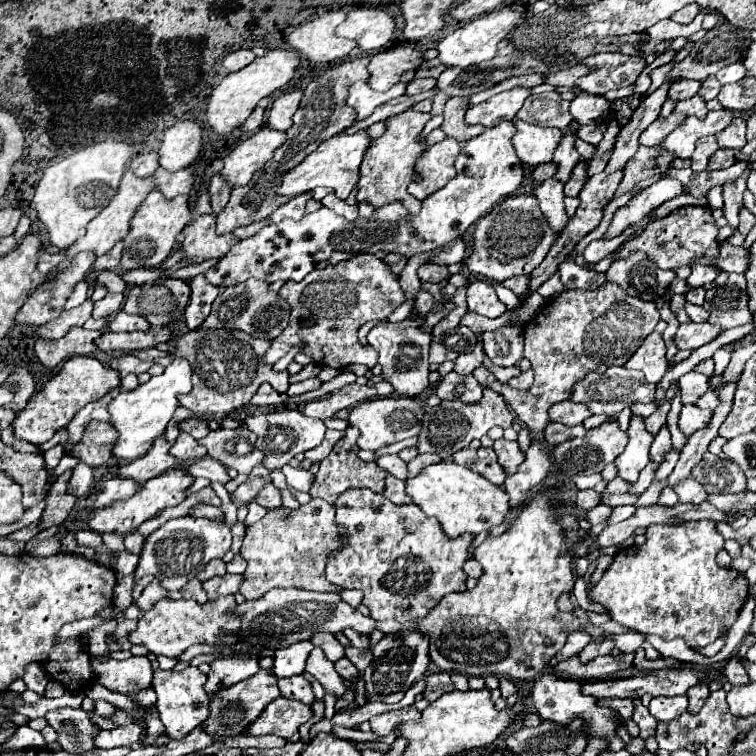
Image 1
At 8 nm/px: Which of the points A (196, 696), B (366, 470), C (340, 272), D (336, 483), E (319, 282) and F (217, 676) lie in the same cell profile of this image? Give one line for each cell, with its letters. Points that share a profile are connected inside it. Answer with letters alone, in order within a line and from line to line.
A
B D
C E
F

